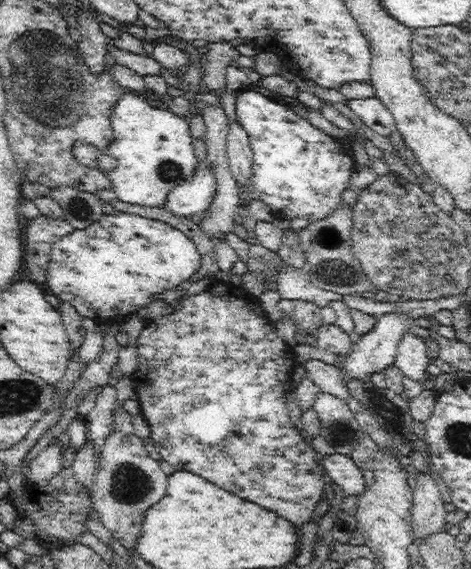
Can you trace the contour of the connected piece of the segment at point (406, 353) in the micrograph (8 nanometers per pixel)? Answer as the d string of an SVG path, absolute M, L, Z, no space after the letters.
M408 332L397 349L393 365L402 373L402 377L420 382L429 366L428 360L423 339Z

